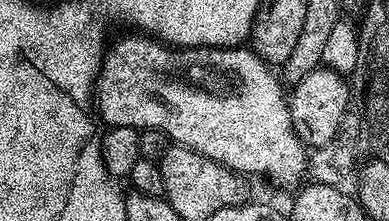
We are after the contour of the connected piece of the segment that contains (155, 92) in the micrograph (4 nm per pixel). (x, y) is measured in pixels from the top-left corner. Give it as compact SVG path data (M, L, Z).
M140 37L137 43L128 43L124 47L124 51L120 51L117 55L109 54L103 60L102 71L104 75L104 88L100 91L100 111L98 115L101 120L105 119L108 127L134 127L137 129L145 129L149 127L152 131L161 131L164 135L172 138L173 144L181 147L188 147L192 151L197 151L199 155L210 157L210 161L221 163L223 167L228 167L232 171L238 171L245 176L252 175L269 175L272 179L296 179L299 175L303 176L306 171L306 148L300 139L294 133L294 127L290 121L290 109L284 92L280 89L281 80L272 76L273 68L269 64L264 63L256 52L247 46L238 47L190 47L187 49L173 49L159 41L155 41L150 37Z

